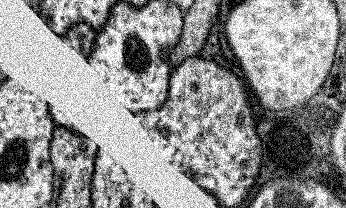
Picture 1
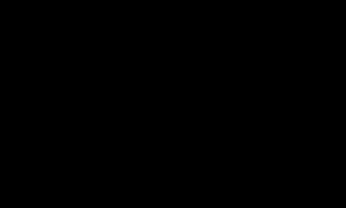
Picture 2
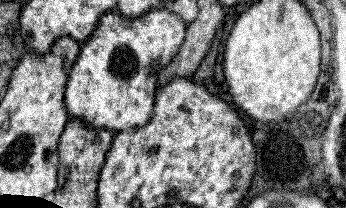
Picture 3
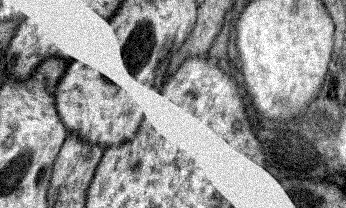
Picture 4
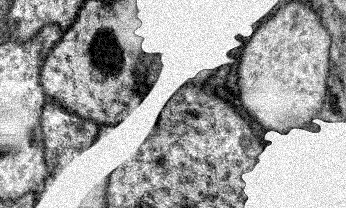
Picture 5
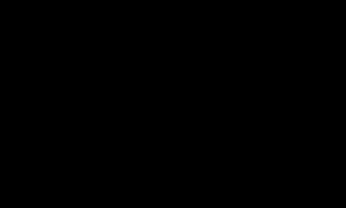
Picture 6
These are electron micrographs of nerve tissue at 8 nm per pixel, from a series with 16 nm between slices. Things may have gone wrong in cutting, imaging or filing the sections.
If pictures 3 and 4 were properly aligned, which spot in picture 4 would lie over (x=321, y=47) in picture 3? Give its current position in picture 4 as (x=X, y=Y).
(x=334, y=38)

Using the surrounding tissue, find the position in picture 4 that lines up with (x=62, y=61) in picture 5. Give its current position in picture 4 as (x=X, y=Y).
(x=74, y=93)

